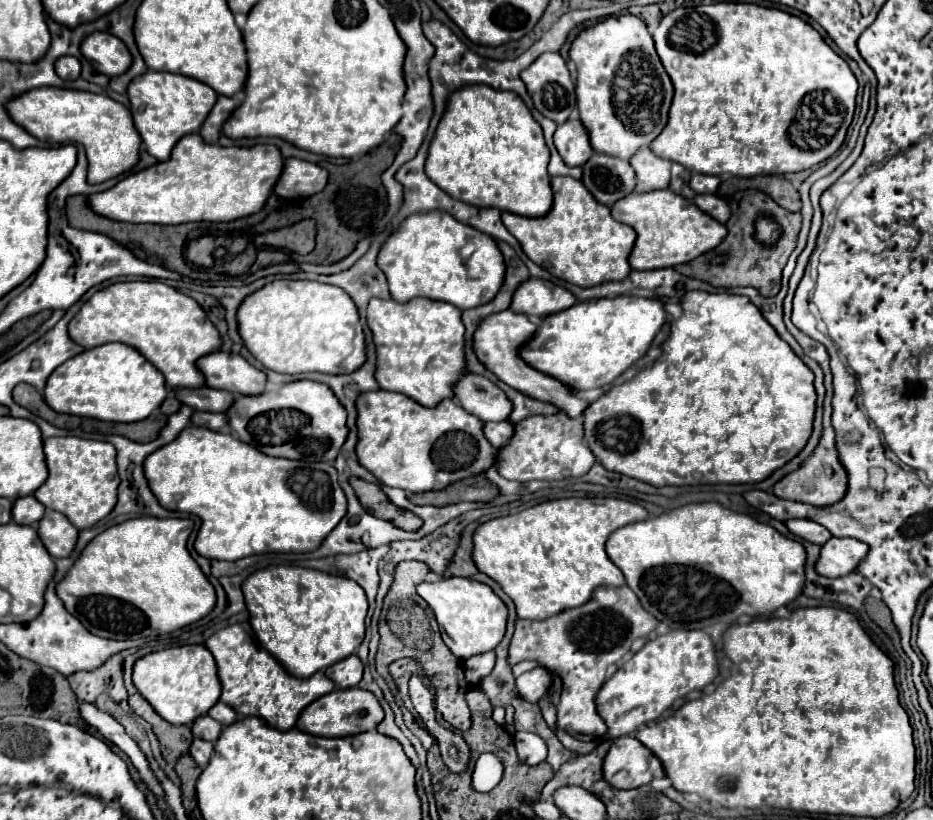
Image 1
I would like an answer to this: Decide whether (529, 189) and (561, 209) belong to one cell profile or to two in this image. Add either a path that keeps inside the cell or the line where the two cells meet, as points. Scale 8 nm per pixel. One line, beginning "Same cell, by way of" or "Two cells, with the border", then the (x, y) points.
Two cells, with the border (501, 211), (527, 216), (528, 218), (542, 217), (548, 214), (553, 202), (550, 186), (551, 177)

